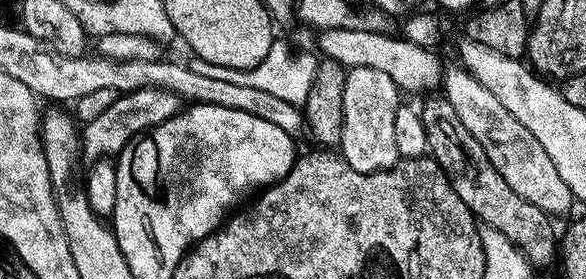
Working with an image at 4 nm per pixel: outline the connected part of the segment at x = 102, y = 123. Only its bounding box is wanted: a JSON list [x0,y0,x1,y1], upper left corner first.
[82,90,182,160]

